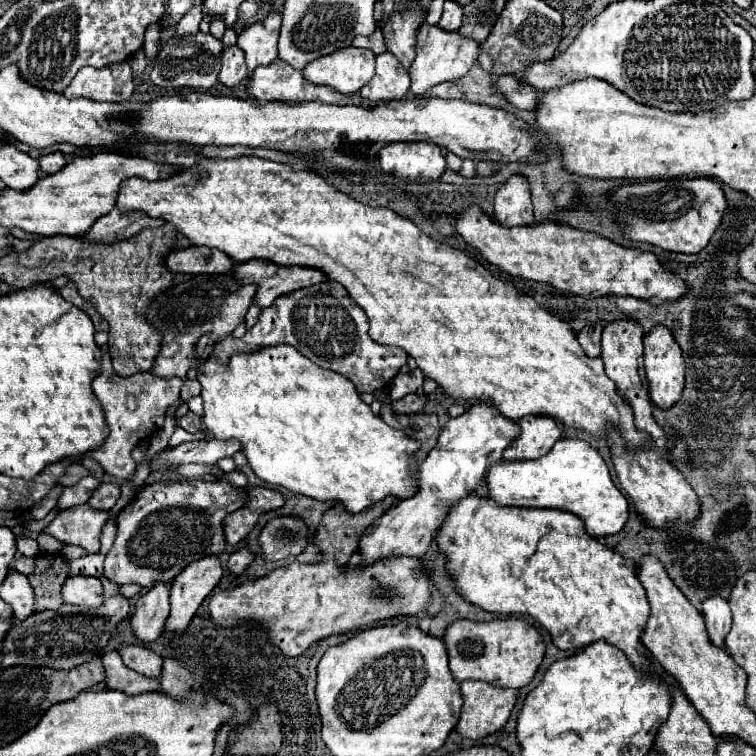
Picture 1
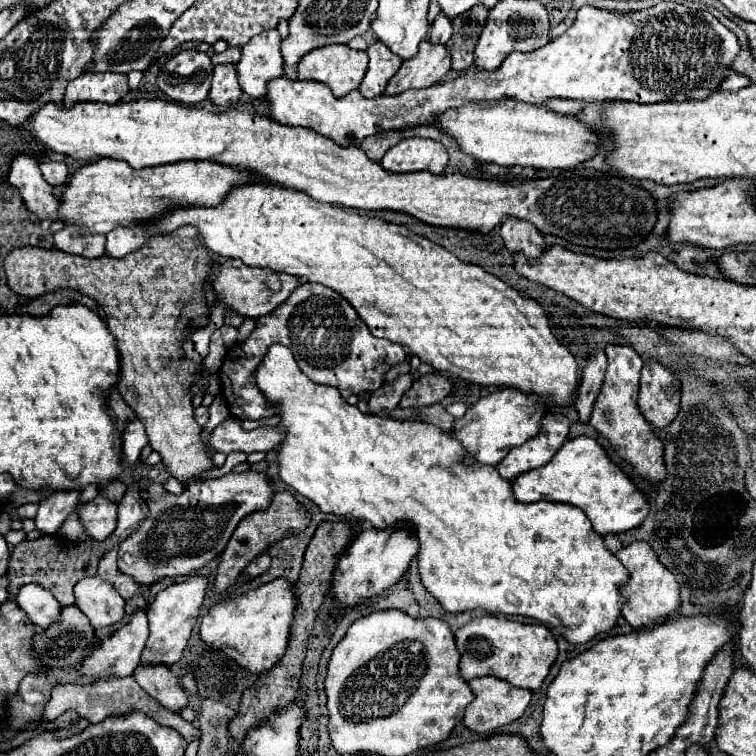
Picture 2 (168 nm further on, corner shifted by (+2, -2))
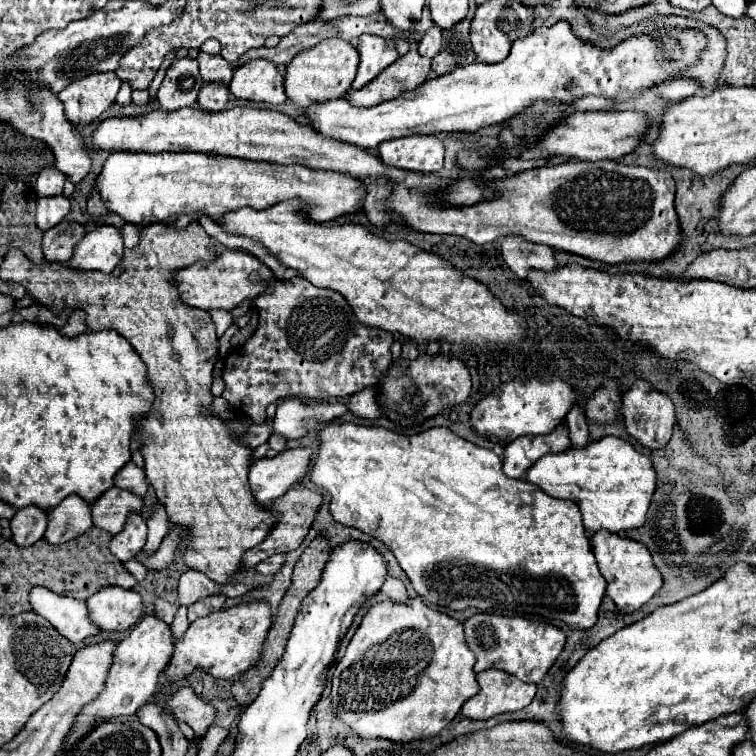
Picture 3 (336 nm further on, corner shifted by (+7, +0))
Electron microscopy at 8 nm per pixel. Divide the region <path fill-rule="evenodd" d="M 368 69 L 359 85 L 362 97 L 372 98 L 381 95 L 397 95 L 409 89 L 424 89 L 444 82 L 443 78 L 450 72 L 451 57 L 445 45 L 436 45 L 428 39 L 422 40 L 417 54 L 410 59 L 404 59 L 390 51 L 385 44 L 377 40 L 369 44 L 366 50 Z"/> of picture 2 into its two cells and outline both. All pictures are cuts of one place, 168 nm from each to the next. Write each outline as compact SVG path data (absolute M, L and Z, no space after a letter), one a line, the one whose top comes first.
M428 39L422 40L417 54L410 59L404 59L400 69L389 80L388 85L385 86L384 95L397 95L409 89L424 89L442 83L445 75L450 72L450 66L451 57L445 45L436 45L428 41Z
M377 40L369 44L366 50L368 69L359 85L362 97L372 98L384 94L385 86L403 64L403 58L390 51L385 44Z

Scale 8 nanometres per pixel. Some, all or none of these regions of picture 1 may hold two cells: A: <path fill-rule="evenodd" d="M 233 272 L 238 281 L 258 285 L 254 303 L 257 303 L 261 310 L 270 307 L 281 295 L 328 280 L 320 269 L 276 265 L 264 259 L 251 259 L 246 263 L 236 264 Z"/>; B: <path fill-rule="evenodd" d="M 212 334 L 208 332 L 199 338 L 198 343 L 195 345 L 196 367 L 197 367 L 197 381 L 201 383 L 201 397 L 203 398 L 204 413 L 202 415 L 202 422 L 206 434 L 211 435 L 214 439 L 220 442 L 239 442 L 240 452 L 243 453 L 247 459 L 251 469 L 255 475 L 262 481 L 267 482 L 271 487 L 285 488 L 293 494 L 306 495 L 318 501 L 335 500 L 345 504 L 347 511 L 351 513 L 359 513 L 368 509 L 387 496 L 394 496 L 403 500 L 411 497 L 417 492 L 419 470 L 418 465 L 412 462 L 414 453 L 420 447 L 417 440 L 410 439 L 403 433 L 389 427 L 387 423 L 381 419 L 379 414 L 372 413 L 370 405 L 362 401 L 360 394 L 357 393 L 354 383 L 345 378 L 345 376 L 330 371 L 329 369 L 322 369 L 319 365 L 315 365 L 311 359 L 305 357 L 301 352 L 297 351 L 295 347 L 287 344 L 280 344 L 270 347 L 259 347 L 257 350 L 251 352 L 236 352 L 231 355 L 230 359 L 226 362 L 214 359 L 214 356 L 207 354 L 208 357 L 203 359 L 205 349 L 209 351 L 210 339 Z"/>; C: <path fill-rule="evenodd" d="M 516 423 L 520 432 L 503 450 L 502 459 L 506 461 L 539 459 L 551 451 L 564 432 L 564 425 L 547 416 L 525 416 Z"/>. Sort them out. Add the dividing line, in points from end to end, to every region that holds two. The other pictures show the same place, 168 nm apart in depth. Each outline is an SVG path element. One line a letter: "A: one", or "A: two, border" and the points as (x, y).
A: one
B: one
C: one

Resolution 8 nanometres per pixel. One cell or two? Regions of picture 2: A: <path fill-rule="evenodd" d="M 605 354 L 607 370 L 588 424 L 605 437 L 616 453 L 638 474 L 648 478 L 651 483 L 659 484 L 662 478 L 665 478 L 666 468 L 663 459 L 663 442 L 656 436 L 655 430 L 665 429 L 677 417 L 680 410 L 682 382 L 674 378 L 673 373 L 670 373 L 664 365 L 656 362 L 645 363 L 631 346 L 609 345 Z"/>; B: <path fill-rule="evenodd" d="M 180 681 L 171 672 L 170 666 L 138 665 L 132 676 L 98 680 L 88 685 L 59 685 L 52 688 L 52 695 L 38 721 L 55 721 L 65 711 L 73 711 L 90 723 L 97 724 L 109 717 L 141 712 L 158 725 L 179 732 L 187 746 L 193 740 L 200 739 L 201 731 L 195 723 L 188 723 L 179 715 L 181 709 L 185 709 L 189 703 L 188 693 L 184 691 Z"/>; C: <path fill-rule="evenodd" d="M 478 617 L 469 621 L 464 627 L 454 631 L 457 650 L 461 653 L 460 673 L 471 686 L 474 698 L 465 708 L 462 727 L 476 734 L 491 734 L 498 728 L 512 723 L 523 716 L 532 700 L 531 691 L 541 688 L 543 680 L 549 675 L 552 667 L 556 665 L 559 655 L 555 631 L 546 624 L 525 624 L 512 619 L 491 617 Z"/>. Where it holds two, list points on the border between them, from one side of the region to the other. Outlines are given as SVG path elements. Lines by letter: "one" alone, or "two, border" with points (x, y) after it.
A: two, border (644, 362), (638, 380), (636, 404), (642, 416), (655, 429)
B: two, border (132, 675), (134, 680), (163, 706), (172, 712), (178, 713)
C: two, border (468, 682), (477, 676), (490, 674), (502, 678), (513, 685), (531, 690)

